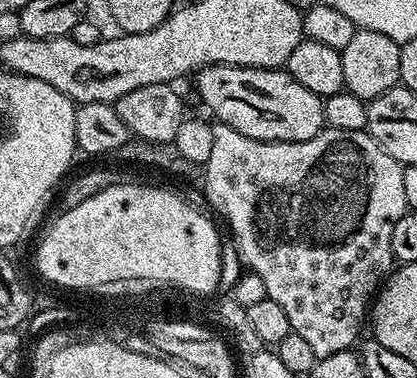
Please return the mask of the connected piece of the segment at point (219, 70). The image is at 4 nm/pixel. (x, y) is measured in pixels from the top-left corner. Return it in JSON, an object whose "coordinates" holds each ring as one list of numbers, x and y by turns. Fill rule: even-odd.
{"coordinates":[[208,65,195,74,197,93,205,100,205,105,217,116,222,125,230,125,235,131,260,141,302,141,311,139,326,128,325,106,322,98,316,97,307,87,295,83,295,79,284,68,256,69,238,65]]}

